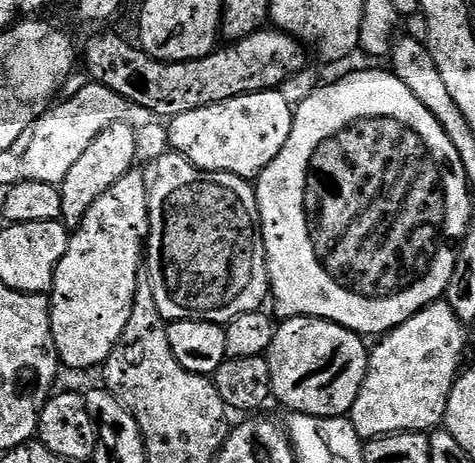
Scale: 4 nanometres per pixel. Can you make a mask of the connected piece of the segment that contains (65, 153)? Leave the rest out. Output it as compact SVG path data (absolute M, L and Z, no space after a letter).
M90 81L88 85L75 91L66 102L58 101L50 105L45 115L33 123L27 134L27 142L33 145L33 158L27 152L21 154L25 180L40 180L43 184L60 187L67 172L71 172L75 160L79 160L79 156L87 152L87 148L95 140L95 136L103 132L103 128L126 122L128 126L141 132L144 131L144 126L155 122L155 115L151 111L123 100L123 96L111 92L111 88L103 88L94 81Z

